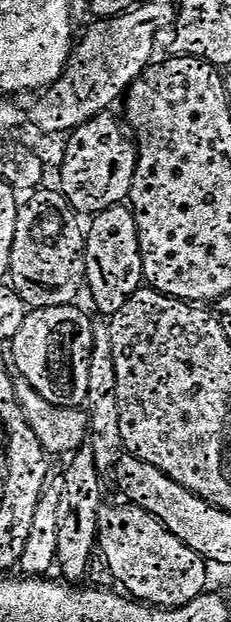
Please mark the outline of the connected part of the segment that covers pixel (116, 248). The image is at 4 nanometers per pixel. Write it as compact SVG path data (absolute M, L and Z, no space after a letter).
M124 210L118 213L97 215L91 221L93 227L89 227L87 237L88 290L89 293L92 292L97 308L103 313L101 315L106 318L111 318L110 316L116 314L123 315L131 307L132 301L130 300L146 282L136 217L128 212L127 215Z

